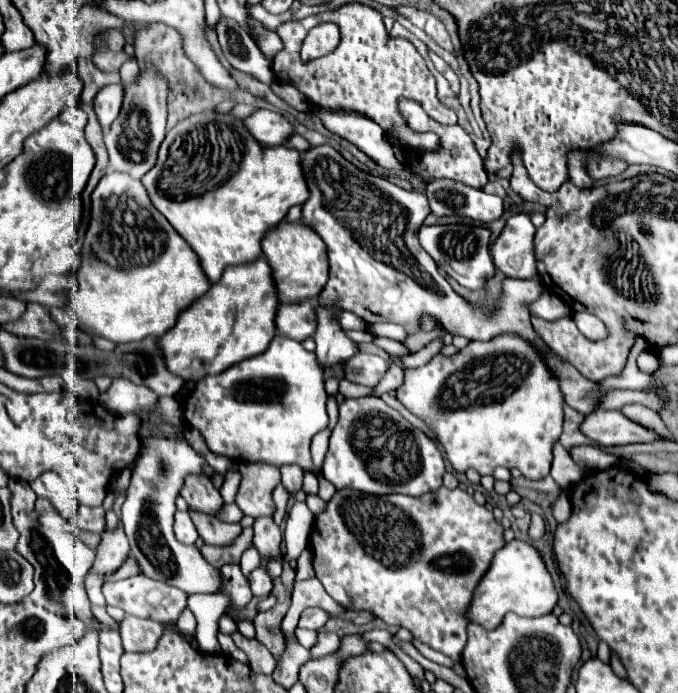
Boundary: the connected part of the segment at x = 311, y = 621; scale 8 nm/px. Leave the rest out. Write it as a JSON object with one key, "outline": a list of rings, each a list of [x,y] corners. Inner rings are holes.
{"outline":[[[310,607],[310,609],[304,609],[298,627],[304,627],[304,629],[322,629],[326,621],[328,621],[328,613],[326,611],[322,611],[318,607]]]}

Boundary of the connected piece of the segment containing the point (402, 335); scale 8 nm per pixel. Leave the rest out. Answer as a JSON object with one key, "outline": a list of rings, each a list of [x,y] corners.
{"outline":[[[380,323],[370,326],[370,331],[377,337],[389,337],[402,342],[407,338],[407,333],[402,326],[391,323]]]}

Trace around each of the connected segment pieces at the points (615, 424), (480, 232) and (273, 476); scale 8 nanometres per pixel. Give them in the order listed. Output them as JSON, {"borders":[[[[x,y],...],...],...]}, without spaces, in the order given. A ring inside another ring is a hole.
{"borders":[[[[598,409],[596,413],[588,415],[582,421],[580,431],[602,447],[648,443],[658,439],[652,437],[652,433],[648,433],[648,429],[644,429],[642,425],[636,425],[634,421],[624,417],[620,411],[604,411],[604,409]]],[[[422,225],[418,233],[422,249],[436,261],[436,265],[468,289],[482,289],[494,275],[490,261],[490,229],[472,225]]],[[[242,463],[238,471],[242,473],[242,483],[234,503],[240,511],[250,517],[272,515],[276,509],[272,491],[280,483],[280,469],[268,463]]]]}

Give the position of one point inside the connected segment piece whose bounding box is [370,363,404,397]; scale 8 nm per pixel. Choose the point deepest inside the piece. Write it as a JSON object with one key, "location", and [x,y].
{"location":[395,376]}

